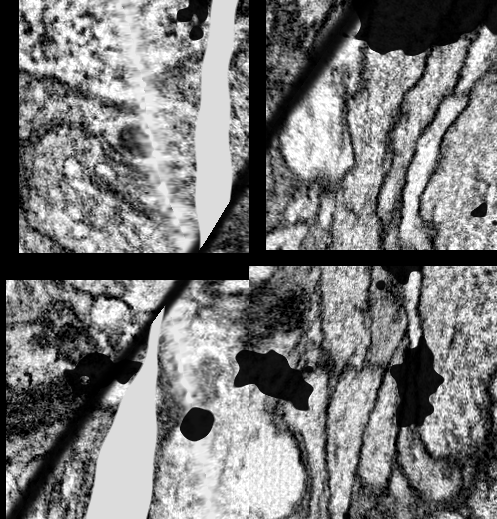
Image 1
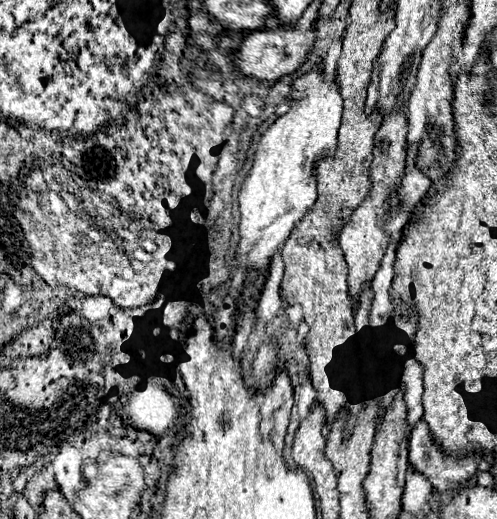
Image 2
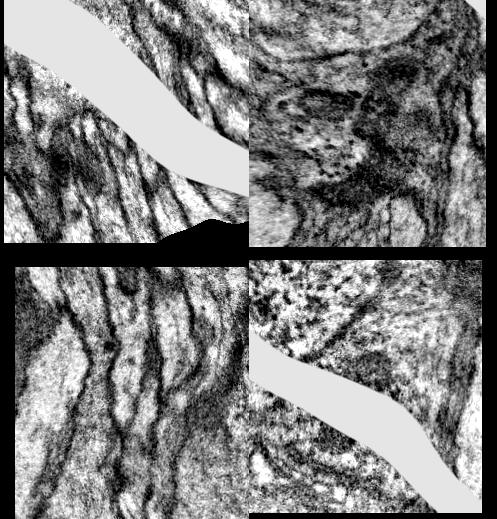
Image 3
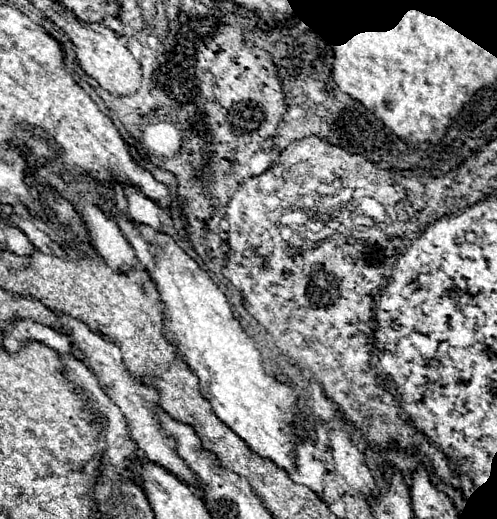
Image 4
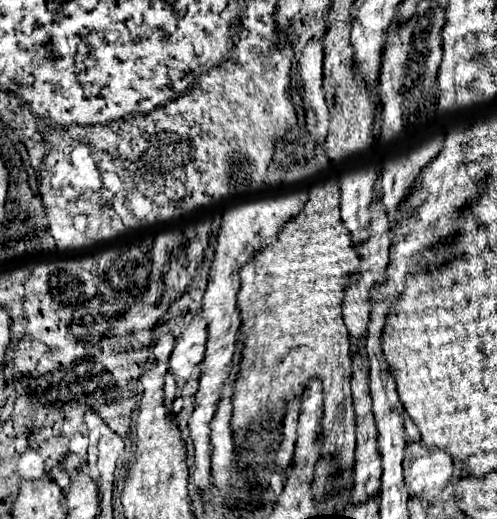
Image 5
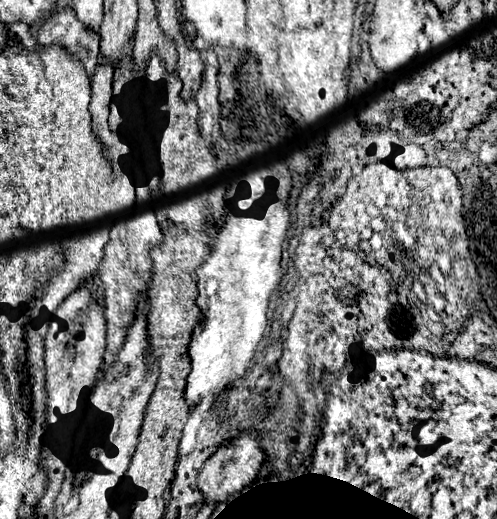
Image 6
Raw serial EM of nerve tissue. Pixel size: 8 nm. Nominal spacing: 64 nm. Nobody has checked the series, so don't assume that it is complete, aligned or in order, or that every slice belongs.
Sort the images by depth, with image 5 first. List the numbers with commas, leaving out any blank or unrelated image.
5, 3, 4, 6, 2, 1

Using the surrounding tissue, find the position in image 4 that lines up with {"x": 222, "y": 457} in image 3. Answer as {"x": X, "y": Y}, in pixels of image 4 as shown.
{"x": 32, "y": 432}

